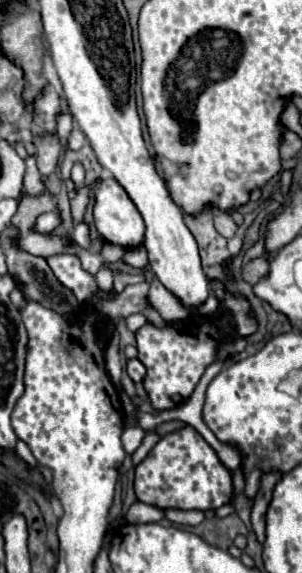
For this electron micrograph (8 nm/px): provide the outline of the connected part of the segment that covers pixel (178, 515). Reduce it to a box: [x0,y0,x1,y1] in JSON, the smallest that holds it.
[166,510,204,526]

